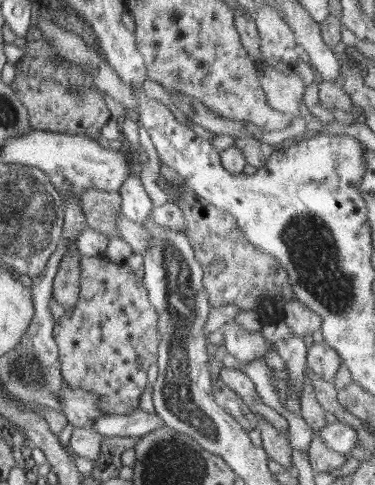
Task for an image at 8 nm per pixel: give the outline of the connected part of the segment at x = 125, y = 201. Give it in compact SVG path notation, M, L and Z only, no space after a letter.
M128 177L119 191L122 198L121 212L134 223L144 224L144 219L150 214L153 205L140 178Z

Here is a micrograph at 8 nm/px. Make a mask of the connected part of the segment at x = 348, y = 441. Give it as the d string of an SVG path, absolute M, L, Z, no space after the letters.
M324 410L326 426L320 429L320 438L326 442L328 448L338 454L347 455L358 443L358 432L356 429L340 422L334 414Z

